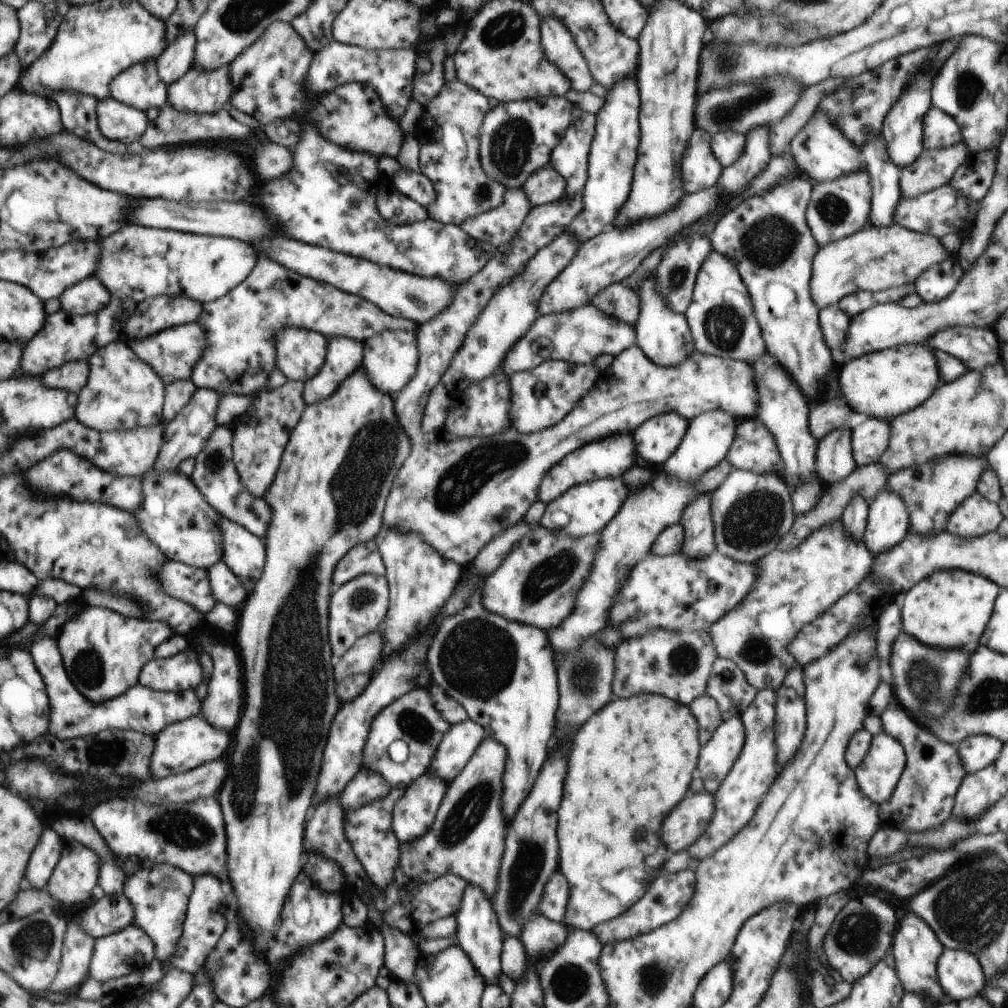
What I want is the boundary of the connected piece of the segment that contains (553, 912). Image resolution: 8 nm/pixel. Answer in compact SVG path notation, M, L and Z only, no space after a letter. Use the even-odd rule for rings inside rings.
M554 872L554 876L547 880L544 892L539 902L539 914L548 920L565 924L565 914L570 898L570 888L566 878L562 878L560 872Z

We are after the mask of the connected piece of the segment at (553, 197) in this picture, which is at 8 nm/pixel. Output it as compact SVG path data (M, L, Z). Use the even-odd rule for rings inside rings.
M549 164L533 172L522 186L531 206L558 201L567 192L566 181Z

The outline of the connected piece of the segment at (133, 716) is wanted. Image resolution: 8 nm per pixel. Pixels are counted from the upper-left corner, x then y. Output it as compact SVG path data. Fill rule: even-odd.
M44 637L34 641L29 646L29 651L34 652L34 660L38 660L38 668L42 668L41 675L46 676L46 684L50 684L50 734L58 736L60 740L98 735L108 729L135 730L153 737L174 723L201 714L201 700L198 699L195 688L182 692L155 691L140 683L129 688L124 695L98 705L86 698L70 680L56 638Z

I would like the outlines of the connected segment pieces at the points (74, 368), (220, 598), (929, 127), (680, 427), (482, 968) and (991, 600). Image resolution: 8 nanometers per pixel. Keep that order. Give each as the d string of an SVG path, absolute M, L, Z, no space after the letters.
M72 361L64 363L57 369L49 370L41 376L44 386L49 389L65 390L78 394L88 382L89 363L86 361Z
M220 559L207 571L212 592L218 603L224 603L232 608L238 608L240 604L244 604L248 592L223 559Z
M932 106L924 118L923 141L924 146L930 150L945 149L958 144L958 140L962 140L960 132L961 128L958 128L954 117L938 107Z
M662 413L641 424L632 436L640 463L662 466L680 446L688 423L678 413Z
M468 885L464 891L462 902L455 914L457 920L456 944L472 961L474 968L484 979L486 985L496 985L503 974L501 954L504 933L501 931L496 913L489 901L489 896L478 885Z
M962 569L932 573L900 596L901 628L906 634L913 636L918 642L930 648L944 651L958 651L958 648L966 648L966 652L972 652L979 645L980 637L990 620L996 597L1000 591L1001 588L994 581Z

